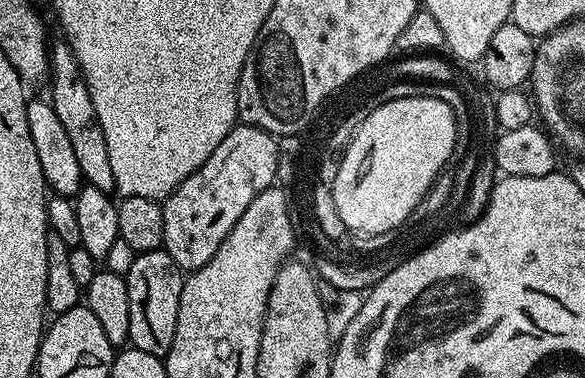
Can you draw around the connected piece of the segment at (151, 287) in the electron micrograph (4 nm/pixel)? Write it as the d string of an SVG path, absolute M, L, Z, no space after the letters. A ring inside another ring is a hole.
M160 249L138 252L125 278L129 289L130 346L141 349L141 353L165 357L173 345L173 333L177 333L177 305L181 305L184 272L167 251Z

